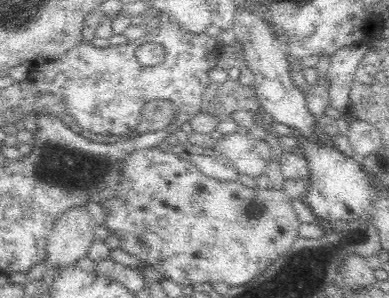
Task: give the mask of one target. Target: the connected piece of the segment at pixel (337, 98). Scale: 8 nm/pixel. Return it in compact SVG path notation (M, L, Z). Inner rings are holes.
M367 42L349 45L340 48L330 58L330 66L327 71L330 108L340 112L345 111L350 84L368 50Z

